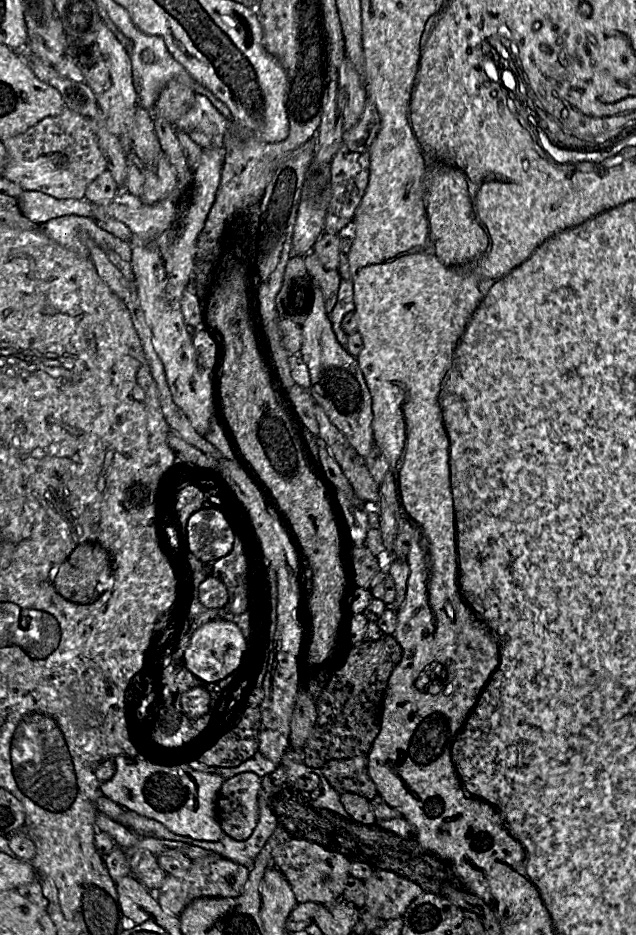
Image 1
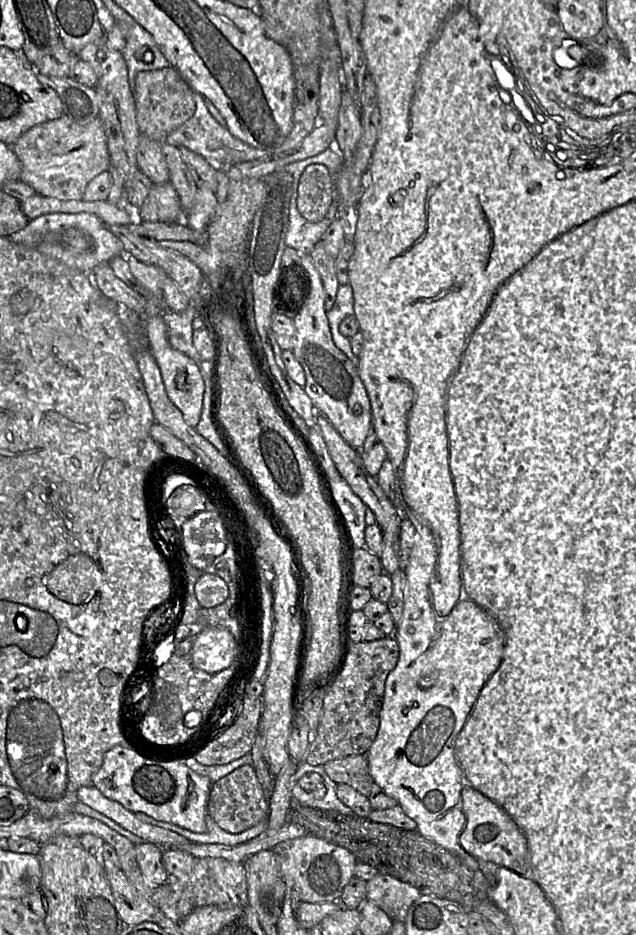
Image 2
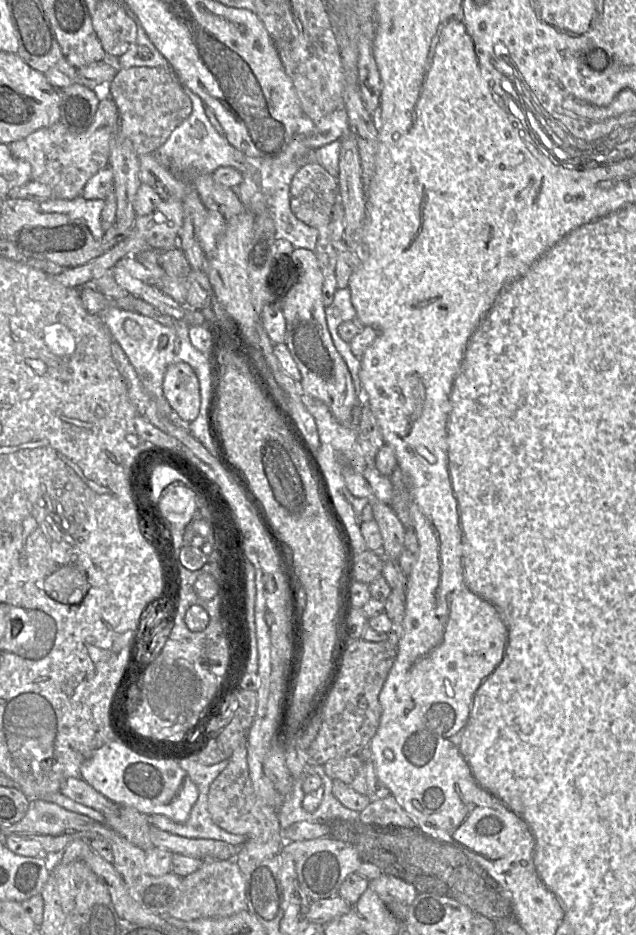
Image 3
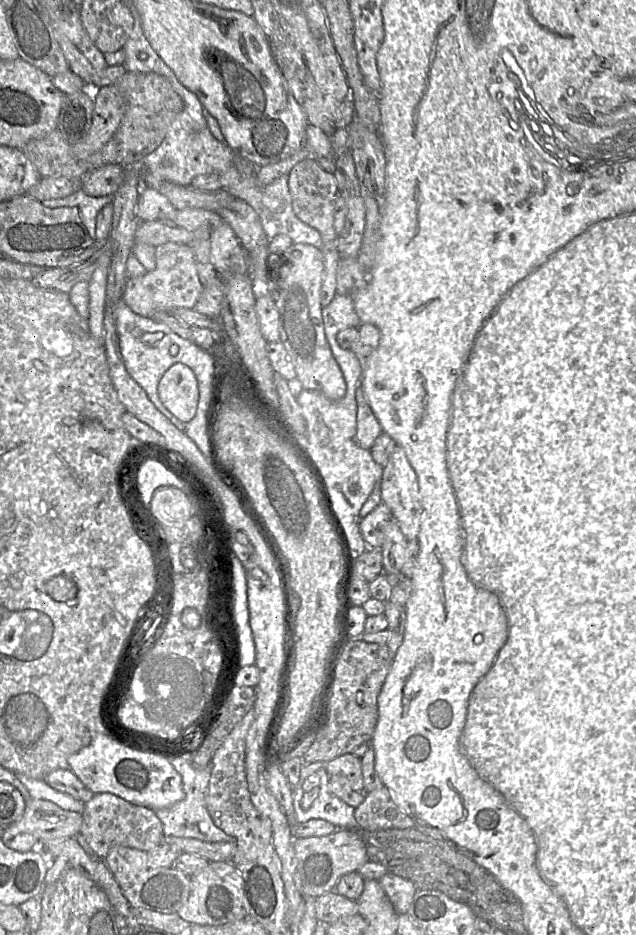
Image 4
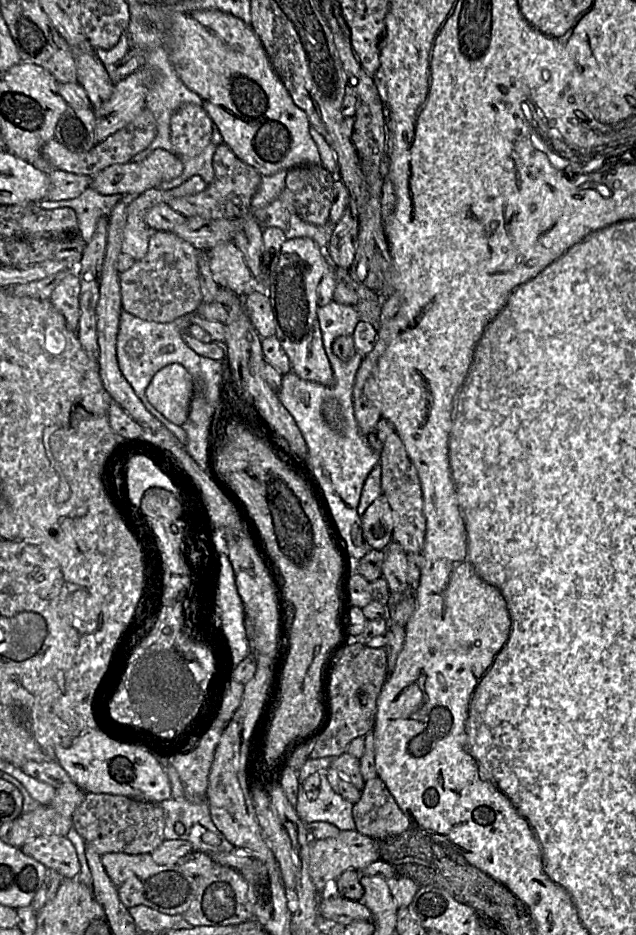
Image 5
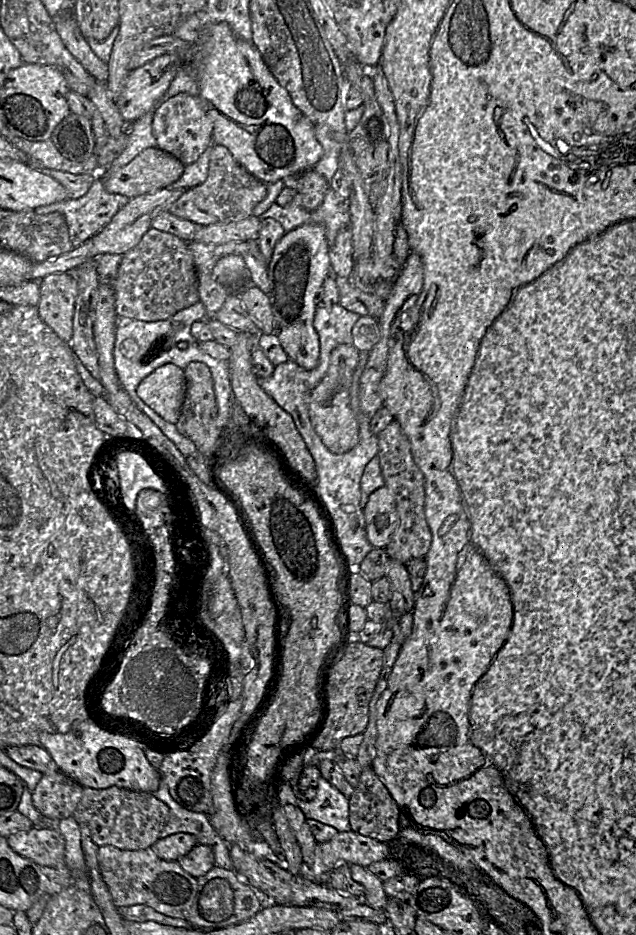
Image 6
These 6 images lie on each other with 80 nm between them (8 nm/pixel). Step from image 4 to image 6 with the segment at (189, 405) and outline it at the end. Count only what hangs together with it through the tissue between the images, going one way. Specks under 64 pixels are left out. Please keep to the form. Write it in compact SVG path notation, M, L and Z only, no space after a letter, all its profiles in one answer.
M164 364L146 376L136 392L159 416L175 425L186 393L184 370L175 364Z

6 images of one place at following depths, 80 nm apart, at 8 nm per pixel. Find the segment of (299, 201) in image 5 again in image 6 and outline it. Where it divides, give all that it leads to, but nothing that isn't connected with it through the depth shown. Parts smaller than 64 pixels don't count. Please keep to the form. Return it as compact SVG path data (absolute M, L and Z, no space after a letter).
M314 168L304 172L287 176L284 185L302 194L303 207L307 210L317 209L323 202L330 181L318 173Z

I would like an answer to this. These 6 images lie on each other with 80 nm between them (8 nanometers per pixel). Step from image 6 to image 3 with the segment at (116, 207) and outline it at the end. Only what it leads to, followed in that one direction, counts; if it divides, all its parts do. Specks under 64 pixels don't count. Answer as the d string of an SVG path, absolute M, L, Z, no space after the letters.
M79 196L71 200L52 198L43 203L41 209L43 212L64 213L82 219L94 239L100 241L105 234L101 226L101 213L104 206L105 200L87 200Z

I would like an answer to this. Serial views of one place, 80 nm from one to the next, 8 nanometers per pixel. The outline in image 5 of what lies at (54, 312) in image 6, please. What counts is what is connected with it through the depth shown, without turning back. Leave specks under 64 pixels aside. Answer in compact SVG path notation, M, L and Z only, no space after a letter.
M75 273L64 277L52 291L49 301L65 318L68 328L76 331L80 317L80 280Z

